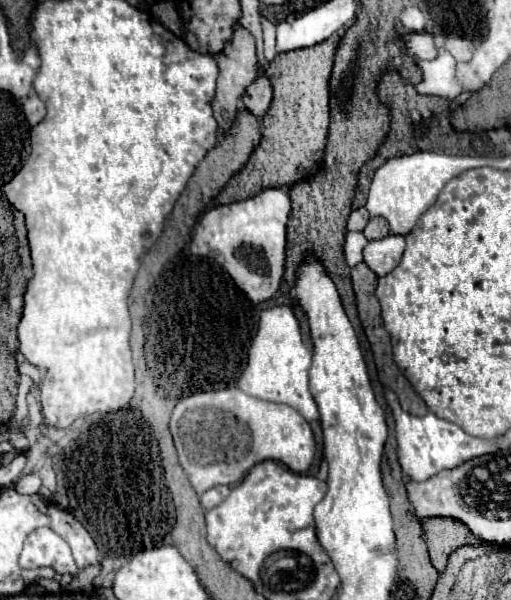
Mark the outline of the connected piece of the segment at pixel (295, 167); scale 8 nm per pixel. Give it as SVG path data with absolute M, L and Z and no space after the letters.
M334 35L310 49L278 53L268 65L266 75L272 83L274 97L262 119L262 139L248 163L218 193L218 203L244 201L266 187L288 187L296 183L310 165L322 159L328 135L328 79L338 41L340 37Z

